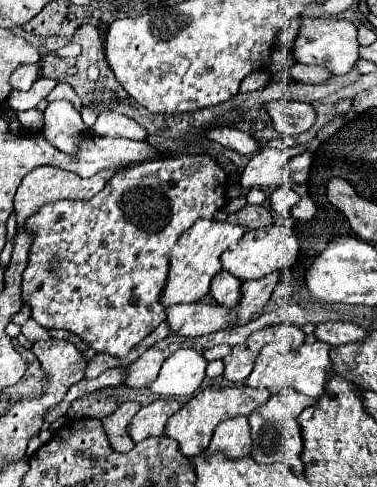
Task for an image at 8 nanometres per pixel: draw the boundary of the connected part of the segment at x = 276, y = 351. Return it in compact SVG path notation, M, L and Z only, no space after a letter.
M325 342L303 344L299 348L293 348L287 344L267 344L263 352L257 356L255 368L247 376L245 384L251 388L267 388L271 394L277 394L283 388L295 388L311 398L317 398L323 394L323 388L327 382L327 370L331 368L329 350L331 346Z

